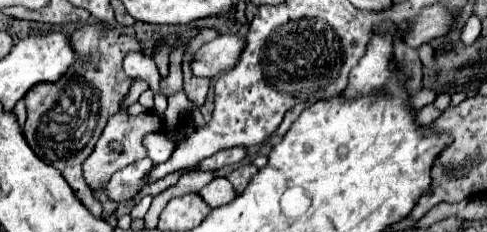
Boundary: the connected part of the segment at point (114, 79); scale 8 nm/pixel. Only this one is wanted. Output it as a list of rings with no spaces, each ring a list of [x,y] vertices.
[[[92,22],[92,24],[80,26],[72,32],[72,46],[84,58],[84,64],[74,64],[58,84],[38,84],[38,88],[30,88],[30,92],[24,98],[26,108],[28,108],[28,120],[22,128],[22,132],[24,132],[24,138],[26,138],[28,146],[34,150],[34,154],[40,160],[58,168],[62,172],[62,176],[66,178],[66,182],[70,184],[70,188],[74,190],[74,194],[78,196],[78,200],[94,216],[100,216],[102,214],[102,204],[94,198],[94,192],[86,184],[86,180],[82,176],[82,164],[84,164],[86,156],[90,156],[90,152],[94,150],[94,144],[98,142],[108,118],[114,116],[120,110],[122,96],[126,96],[126,92],[132,86],[132,80],[126,78],[124,72],[122,72],[122,58],[126,56],[128,50],[140,50],[140,44],[136,42],[134,36],[114,32],[114,28],[108,28],[108,24]]]

